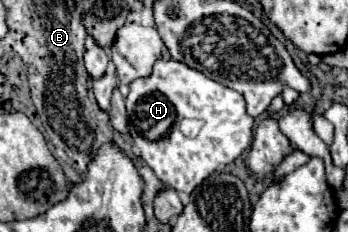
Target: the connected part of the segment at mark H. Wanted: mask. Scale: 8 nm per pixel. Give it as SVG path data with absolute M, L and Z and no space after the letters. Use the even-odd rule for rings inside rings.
M170 56L160 58L154 64L154 70L150 76L136 78L130 84L130 94L126 96L126 108L128 108L130 136L134 140L134 148L140 150L140 158L154 170L154 174L166 186L172 186L178 192L190 194L218 166L230 164L232 160L240 158L252 144L254 118L248 116L248 112L246 112L244 96L208 76L204 76L202 72L196 72L194 68L188 68L186 64L172 60ZM182 118L200 118L206 122L206 126L202 126L202 130L196 138L186 138L180 132Z

